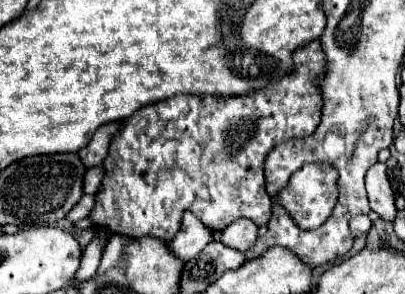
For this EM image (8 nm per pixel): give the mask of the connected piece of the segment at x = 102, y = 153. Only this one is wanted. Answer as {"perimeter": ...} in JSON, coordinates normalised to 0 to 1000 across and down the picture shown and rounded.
{"perimeter":[[[284,408],[284,422],[249,429],[230,456],[230,476],[195,517],[195,531],[215,571],[244,565],[249,544],[259,544],[264,510],[269,510],[269,476],[279,476],[279,449],[289,449],[289,435],[299,435],[299,422],[304,422],[304,408]]]}

